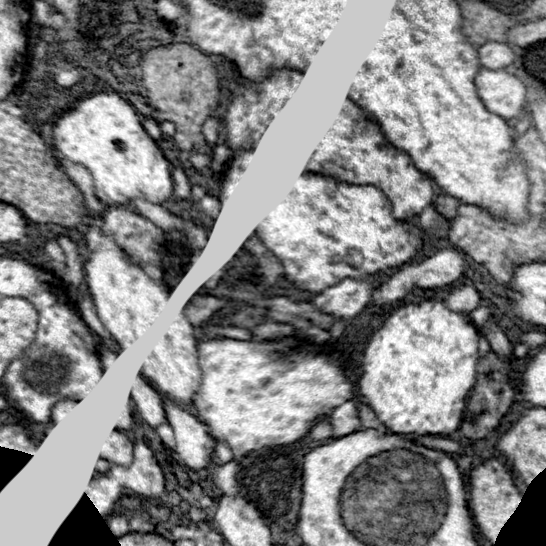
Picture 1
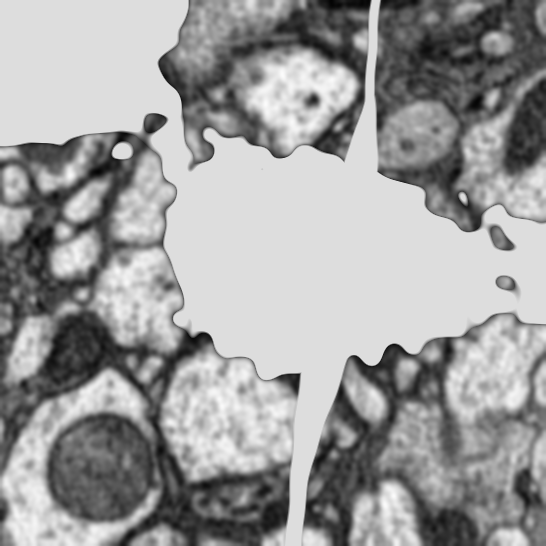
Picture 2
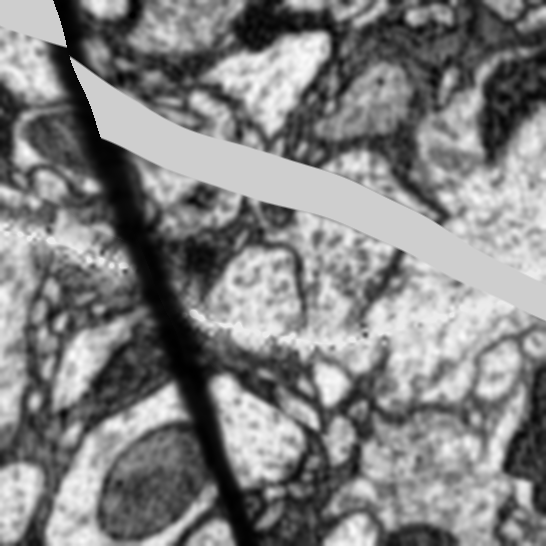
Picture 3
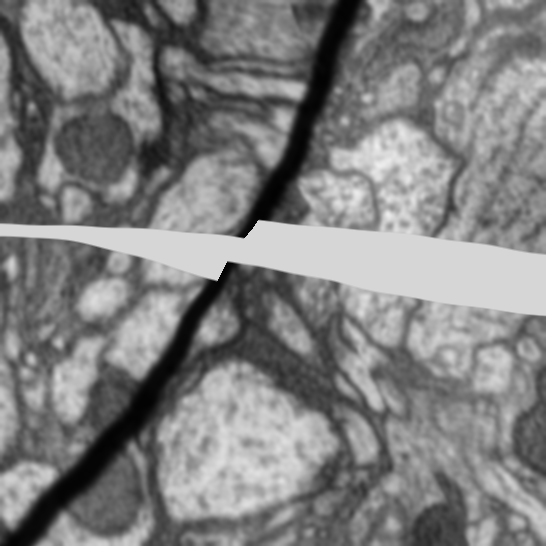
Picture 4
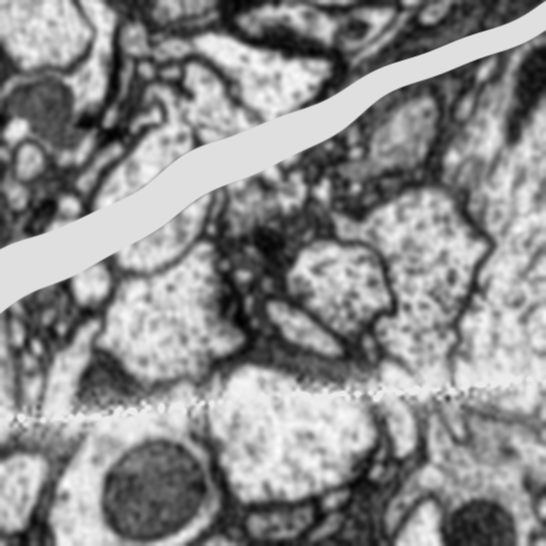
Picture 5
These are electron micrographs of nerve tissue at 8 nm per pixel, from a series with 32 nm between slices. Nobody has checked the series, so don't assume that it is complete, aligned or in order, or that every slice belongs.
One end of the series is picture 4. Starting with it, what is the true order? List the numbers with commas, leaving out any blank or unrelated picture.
4, 5, 3, 2, 1

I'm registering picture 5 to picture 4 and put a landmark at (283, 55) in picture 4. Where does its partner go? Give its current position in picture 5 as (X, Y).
(201, 7)

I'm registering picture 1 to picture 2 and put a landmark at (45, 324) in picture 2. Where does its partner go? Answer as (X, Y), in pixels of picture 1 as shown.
(230, 503)

